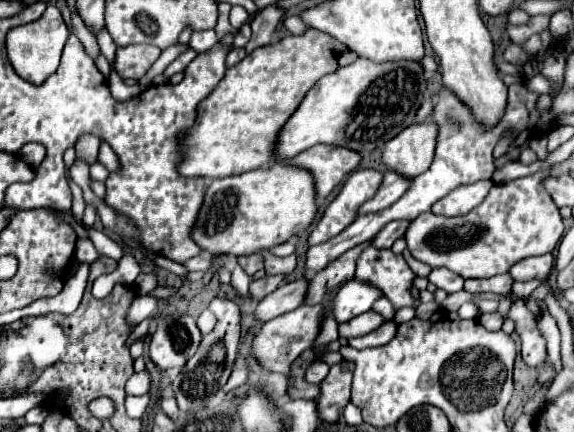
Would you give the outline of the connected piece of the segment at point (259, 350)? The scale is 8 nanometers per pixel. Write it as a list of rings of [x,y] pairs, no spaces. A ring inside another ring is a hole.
[[[298,306],[292,312],[286,312],[274,320],[264,322],[262,326],[258,326],[254,340],[252,340],[252,356],[256,358],[256,362],[262,366],[264,372],[280,372],[286,378],[290,378],[290,366],[292,362],[306,350],[312,346],[314,338],[318,336],[320,328],[318,328],[318,316],[320,316],[322,306]]]

